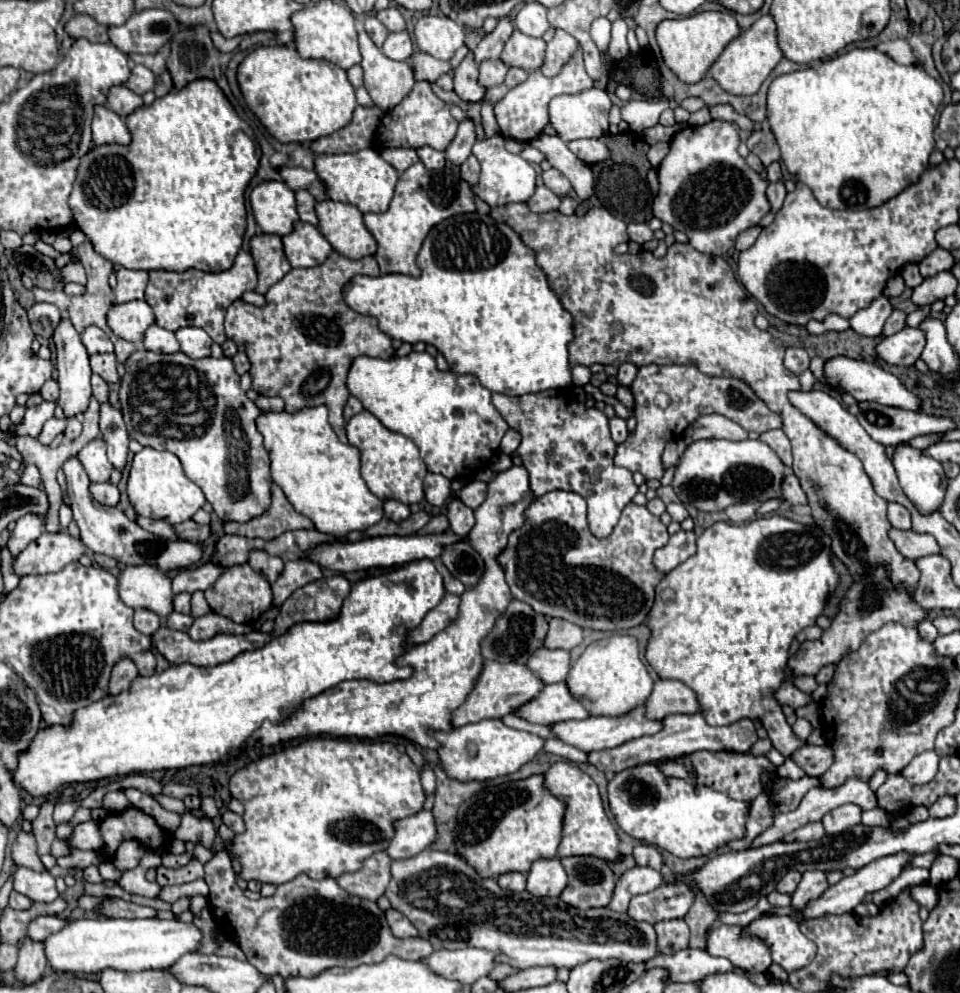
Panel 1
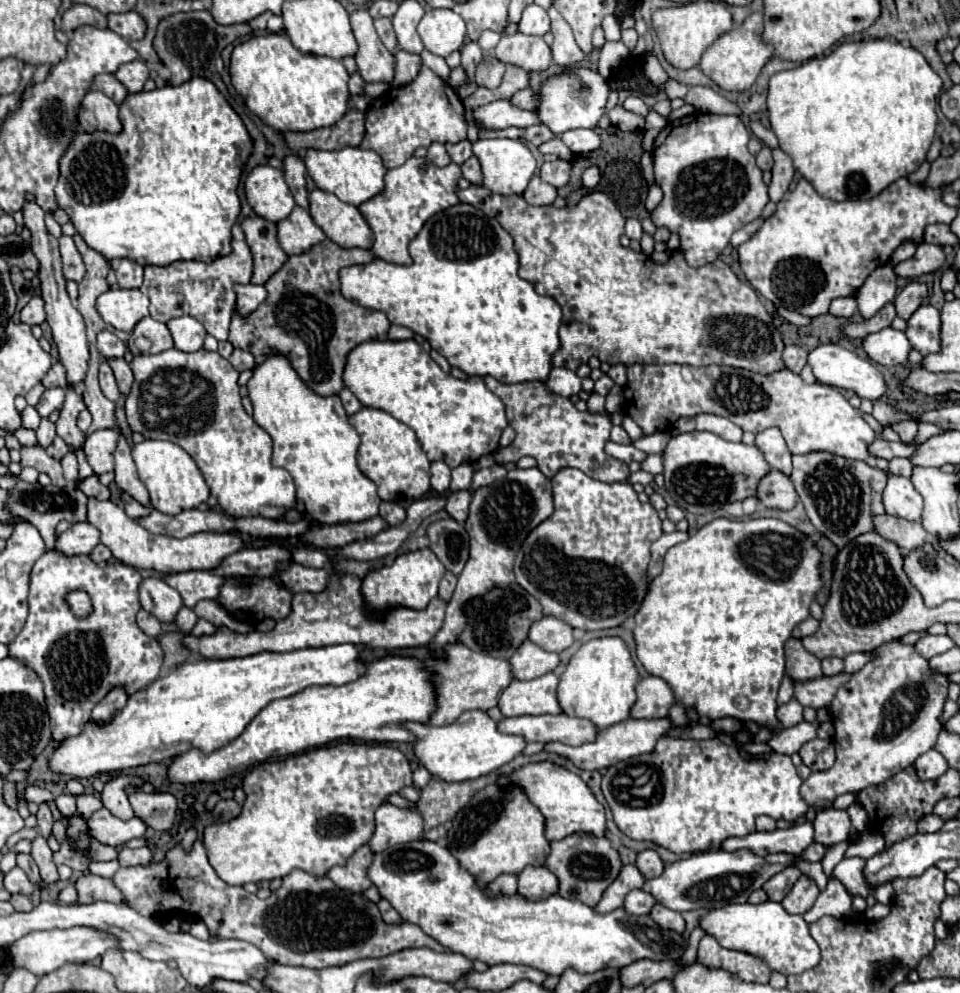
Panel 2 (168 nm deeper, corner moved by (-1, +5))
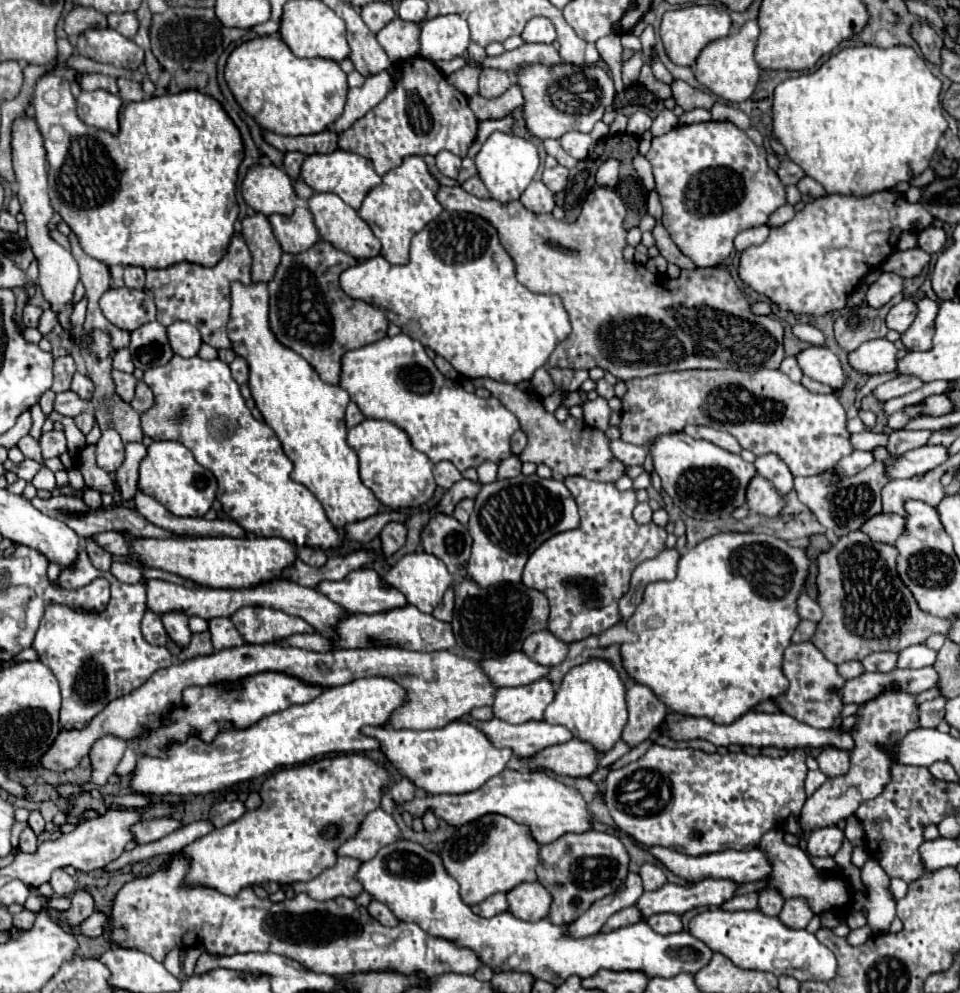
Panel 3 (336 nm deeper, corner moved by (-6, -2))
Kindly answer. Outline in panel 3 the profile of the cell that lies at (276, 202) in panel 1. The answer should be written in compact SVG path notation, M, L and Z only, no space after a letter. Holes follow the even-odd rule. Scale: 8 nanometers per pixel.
M254 165L242 181L242 197L256 213L266 217L292 215L298 199L290 177L274 165Z

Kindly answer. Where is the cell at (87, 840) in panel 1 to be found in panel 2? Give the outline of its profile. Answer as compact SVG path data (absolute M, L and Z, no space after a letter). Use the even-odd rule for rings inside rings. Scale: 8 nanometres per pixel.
M107 808L97 810L89 820L87 826L91 828L91 834L111 846L123 846L133 838L141 838L145 834L145 824L135 816L131 820L121 820L113 816Z

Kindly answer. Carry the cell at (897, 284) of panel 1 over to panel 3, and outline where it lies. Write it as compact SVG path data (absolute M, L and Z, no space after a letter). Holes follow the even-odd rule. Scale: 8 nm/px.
M914 247L908 251L898 249L882 263L882 271L890 271L900 277L916 277L922 273L922 269L928 263L930 263L930 255L920 247Z

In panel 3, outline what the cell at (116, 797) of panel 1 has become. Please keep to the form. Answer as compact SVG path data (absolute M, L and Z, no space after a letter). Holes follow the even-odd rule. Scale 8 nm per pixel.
M104 735L92 745L92 749L90 749L92 783L106 785L108 777L114 773L116 765L120 763L126 747L128 747L128 741L116 737L116 735Z

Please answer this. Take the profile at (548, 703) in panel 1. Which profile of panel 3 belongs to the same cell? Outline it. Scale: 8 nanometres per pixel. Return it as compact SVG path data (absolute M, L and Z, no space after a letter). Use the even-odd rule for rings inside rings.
M538 679L524 687L500 689L494 697L494 717L506 723L544 721L544 711L552 703L556 691L550 679Z

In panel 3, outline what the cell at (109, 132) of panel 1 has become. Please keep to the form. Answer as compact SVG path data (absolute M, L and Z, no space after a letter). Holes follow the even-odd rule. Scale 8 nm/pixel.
M82 91L78 97L78 117L96 129L104 129L112 135L118 133L118 111L122 101L108 91ZM88 109L88 111L86 111Z

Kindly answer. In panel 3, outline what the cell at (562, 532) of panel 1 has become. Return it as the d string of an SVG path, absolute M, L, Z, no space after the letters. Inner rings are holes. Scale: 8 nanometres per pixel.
M582 475L568 477L564 481L568 491L572 491L572 497L576 499L578 513L580 513L580 525L572 531L564 531L558 535L552 535L548 541L544 541L528 559L522 575L522 583L530 589L536 589L548 597L550 603L550 619L548 629L562 641L574 643L582 641L590 635L598 635L612 625L620 623L620 609L618 601L628 593L630 587L630 575L636 569L638 563L656 557L666 543L666 529L658 527L656 523L638 525L632 517L632 511L636 507L636 495L634 491L618 491L614 483L598 483L584 479Z

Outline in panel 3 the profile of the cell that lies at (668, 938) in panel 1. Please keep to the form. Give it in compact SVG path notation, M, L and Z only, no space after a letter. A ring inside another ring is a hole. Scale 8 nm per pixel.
M656 913L656 915L648 917L646 921L648 921L648 925L650 925L656 933L662 933L662 935L680 933L680 931L682 931L680 915L674 915L674 913Z

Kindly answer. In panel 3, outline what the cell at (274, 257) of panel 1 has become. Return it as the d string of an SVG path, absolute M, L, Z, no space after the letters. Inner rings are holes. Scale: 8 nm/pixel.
M256 213L242 219L242 237L252 253L252 281L268 283L274 279L276 267L282 257L282 247L274 237L272 225L266 215Z

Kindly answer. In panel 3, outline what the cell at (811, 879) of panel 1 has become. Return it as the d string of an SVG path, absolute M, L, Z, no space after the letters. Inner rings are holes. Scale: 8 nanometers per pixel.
M794 897L794 899L786 899L784 909L780 911L778 917L784 925L788 925L792 929L804 929L808 925L808 921L814 917L814 911L806 899Z

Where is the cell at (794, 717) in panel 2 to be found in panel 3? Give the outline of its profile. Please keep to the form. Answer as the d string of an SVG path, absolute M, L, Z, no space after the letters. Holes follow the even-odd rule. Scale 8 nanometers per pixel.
M810 641L790 645L784 651L784 675L790 681L790 687L784 695L776 697L774 701L778 707L792 715L794 719L800 719L800 723L808 723L810 727L832 727L840 715L842 701L832 689L838 689L844 685L844 679L838 675L836 665L830 663Z

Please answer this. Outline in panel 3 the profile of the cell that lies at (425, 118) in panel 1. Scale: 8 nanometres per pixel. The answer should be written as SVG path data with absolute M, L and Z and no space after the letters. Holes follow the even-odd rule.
M412 57L400 63L402 79L366 117L358 119L348 131L340 133L338 147L344 151L370 157L378 175L396 169L410 155L436 155L446 149L458 157L466 157L476 139L478 119L468 107L468 97L454 89L436 65L424 57Z

